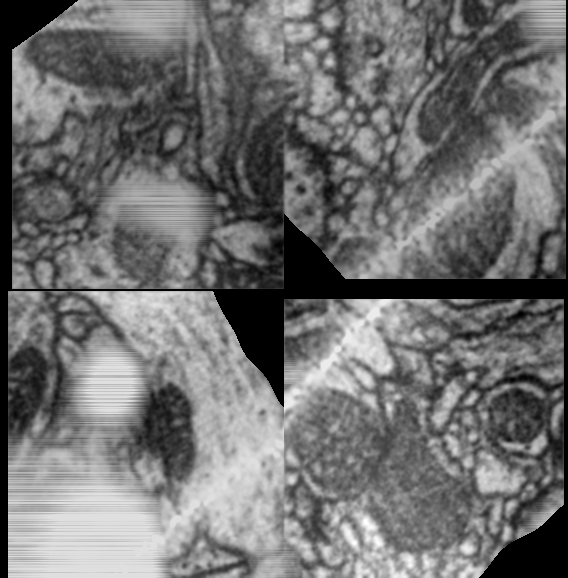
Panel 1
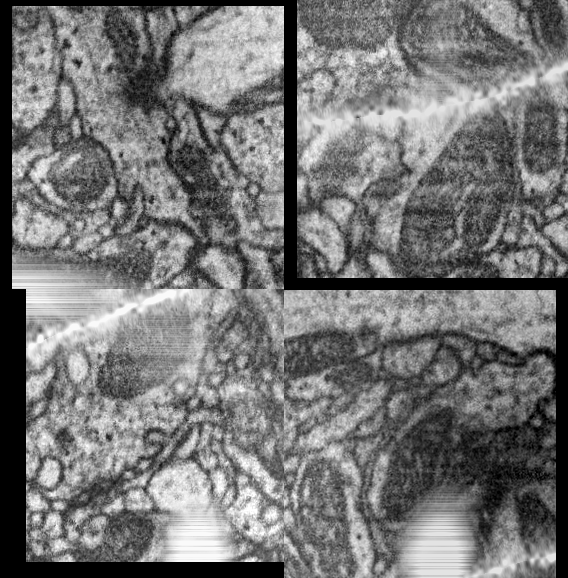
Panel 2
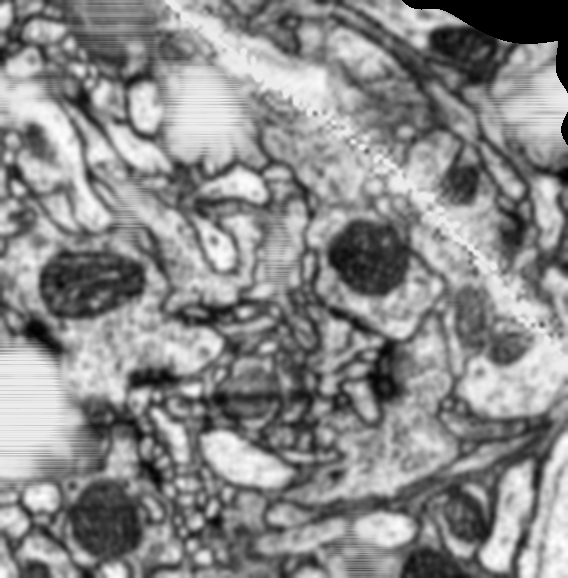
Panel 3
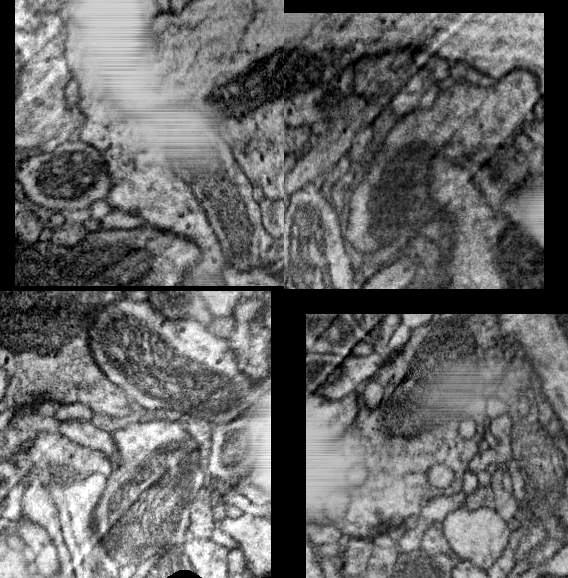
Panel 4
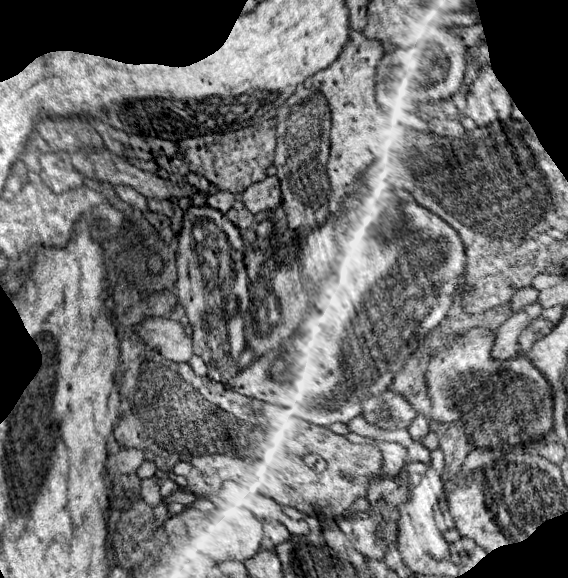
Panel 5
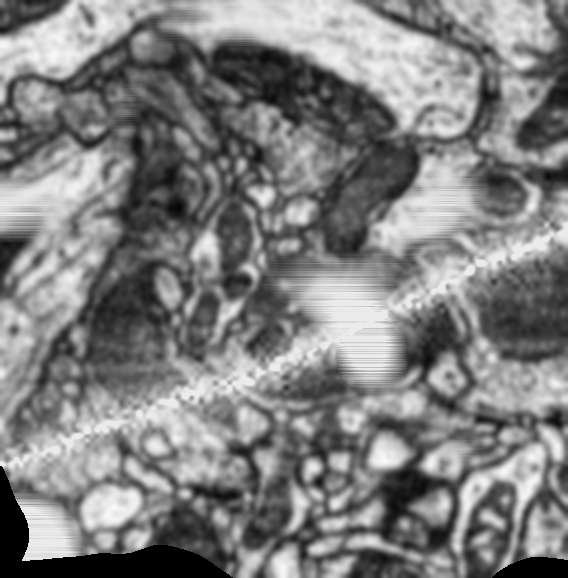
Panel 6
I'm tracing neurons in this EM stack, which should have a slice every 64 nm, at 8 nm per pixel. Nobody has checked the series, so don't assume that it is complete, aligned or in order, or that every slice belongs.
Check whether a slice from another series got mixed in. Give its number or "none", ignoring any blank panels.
3

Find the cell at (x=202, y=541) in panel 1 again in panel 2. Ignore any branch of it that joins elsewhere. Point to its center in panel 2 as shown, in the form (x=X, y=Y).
(x=211, y=125)

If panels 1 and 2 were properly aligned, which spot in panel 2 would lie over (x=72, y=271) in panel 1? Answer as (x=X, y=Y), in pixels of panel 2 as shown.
(x=157, y=427)

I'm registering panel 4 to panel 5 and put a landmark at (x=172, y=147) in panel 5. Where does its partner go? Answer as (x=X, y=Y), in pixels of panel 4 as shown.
(x=290, y=113)

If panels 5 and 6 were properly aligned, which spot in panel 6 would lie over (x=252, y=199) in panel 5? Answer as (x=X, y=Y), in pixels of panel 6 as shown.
(x=291, y=211)

